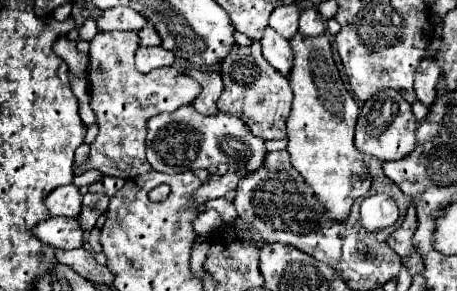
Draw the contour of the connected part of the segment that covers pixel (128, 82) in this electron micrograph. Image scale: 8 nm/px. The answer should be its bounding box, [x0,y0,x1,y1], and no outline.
[75,30,201,180]

